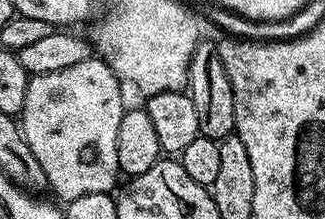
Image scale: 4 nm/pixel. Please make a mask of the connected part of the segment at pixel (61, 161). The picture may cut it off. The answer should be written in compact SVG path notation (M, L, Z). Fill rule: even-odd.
M99 57L80 61L80 65L68 65L68 69L56 69L56 73L30 75L20 116L22 136L40 163L48 187L62 201L84 197L88 193L110 193L115 190L114 182L120 179L116 133L120 129L124 110L122 88L123 84L113 69Z

